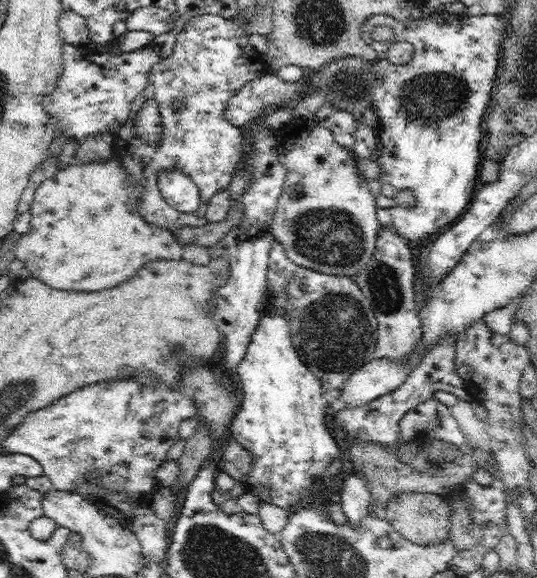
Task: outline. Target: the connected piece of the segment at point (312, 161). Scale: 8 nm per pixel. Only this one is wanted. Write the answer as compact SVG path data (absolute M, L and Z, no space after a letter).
M298 119L276 131L279 160L288 171L282 194L273 214L271 226L275 240L282 244L288 259L296 265L324 274L352 277L362 272L370 262L381 224L377 220L377 205L368 182L359 173L351 150L338 144L329 128L324 128L315 119Z

